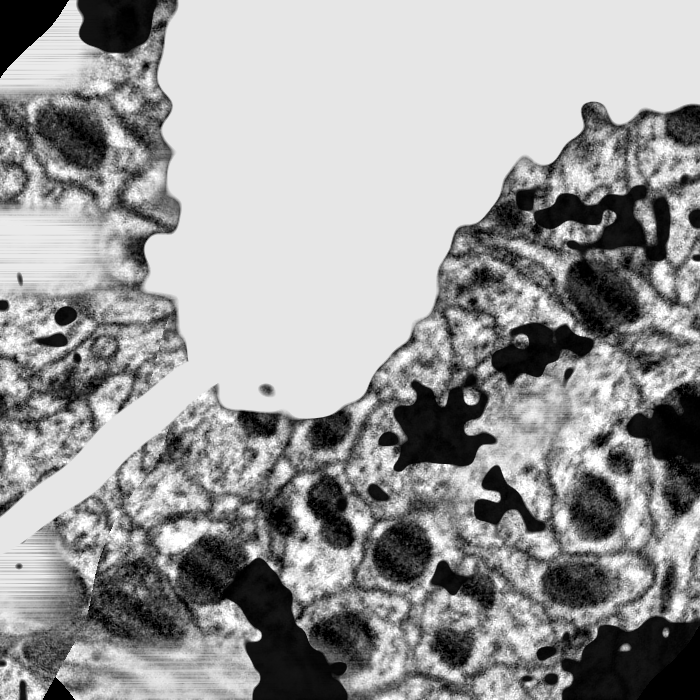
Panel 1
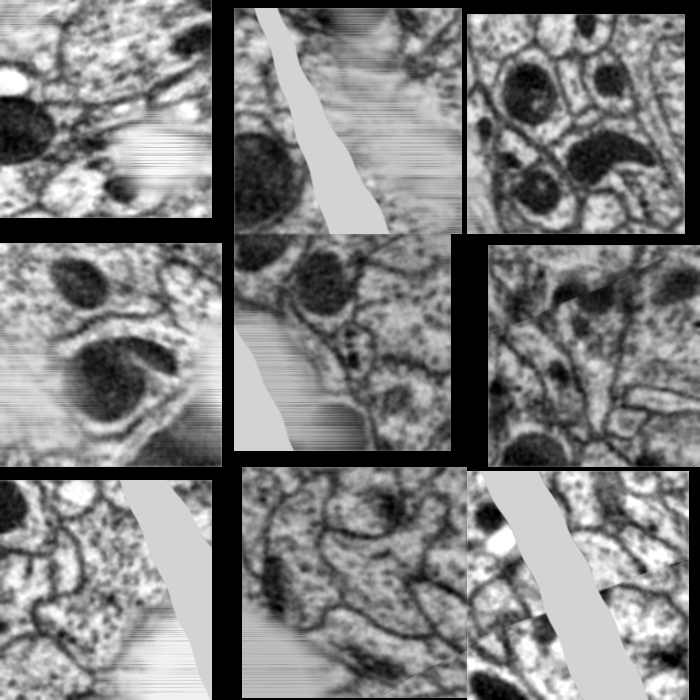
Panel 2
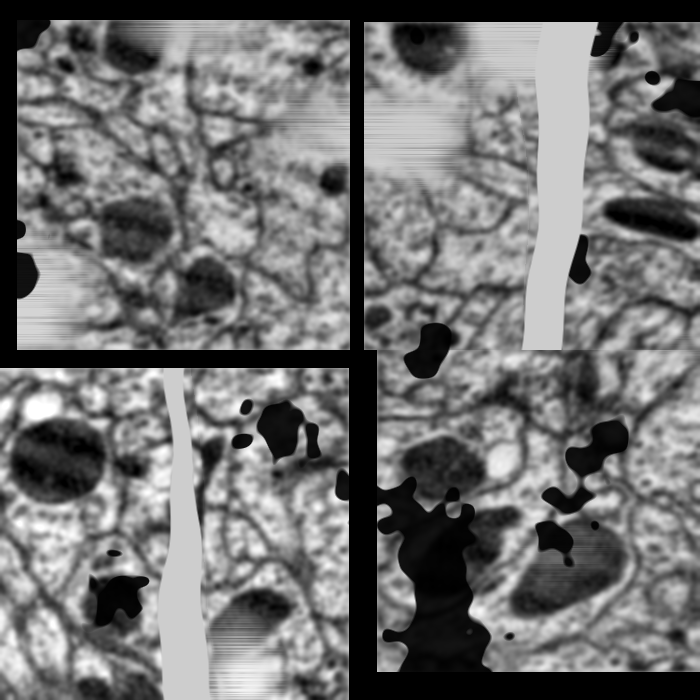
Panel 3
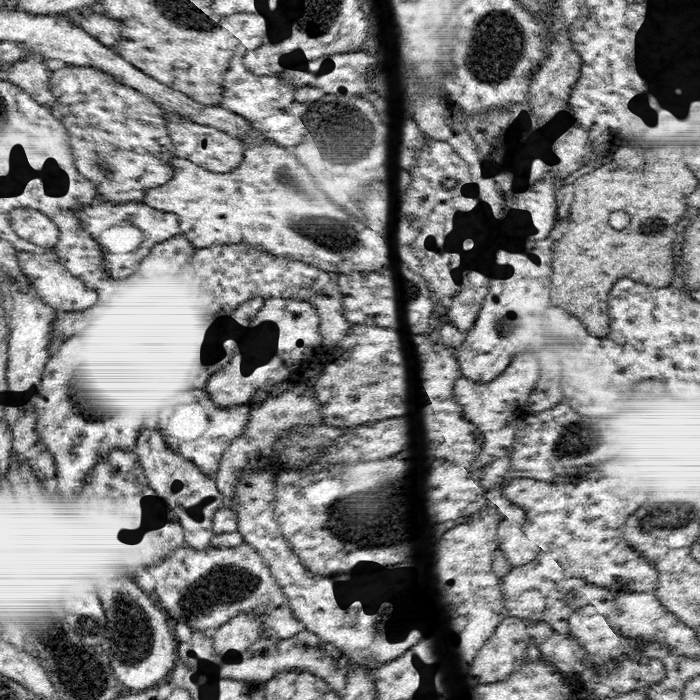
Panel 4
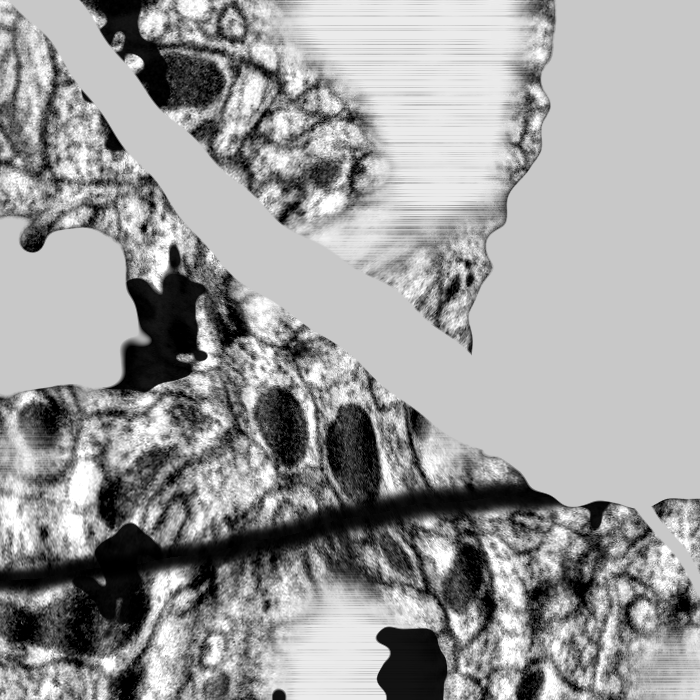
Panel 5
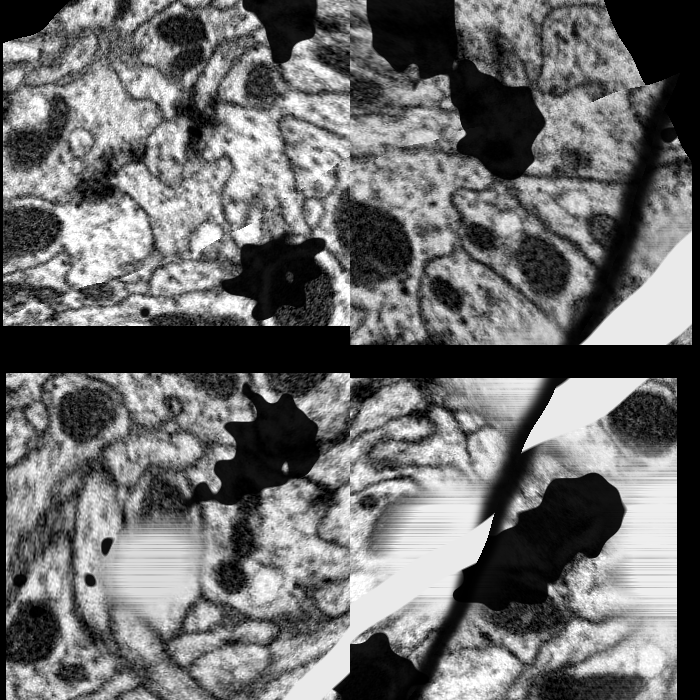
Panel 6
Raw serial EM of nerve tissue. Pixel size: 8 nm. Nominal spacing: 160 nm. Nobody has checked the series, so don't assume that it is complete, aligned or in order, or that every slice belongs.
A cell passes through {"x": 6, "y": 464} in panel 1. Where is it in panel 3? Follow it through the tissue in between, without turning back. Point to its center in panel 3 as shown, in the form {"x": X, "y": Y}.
{"x": 383, "y": 324}

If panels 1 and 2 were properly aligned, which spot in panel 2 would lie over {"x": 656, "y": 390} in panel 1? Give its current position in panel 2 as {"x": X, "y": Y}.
{"x": 264, "y": 125}

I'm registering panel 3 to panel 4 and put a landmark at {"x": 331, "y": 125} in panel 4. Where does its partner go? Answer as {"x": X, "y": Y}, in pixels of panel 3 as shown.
{"x": 648, "y": 137}

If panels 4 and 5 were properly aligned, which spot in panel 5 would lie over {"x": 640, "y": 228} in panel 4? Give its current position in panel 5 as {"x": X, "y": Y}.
{"x": 223, "y": 671}

